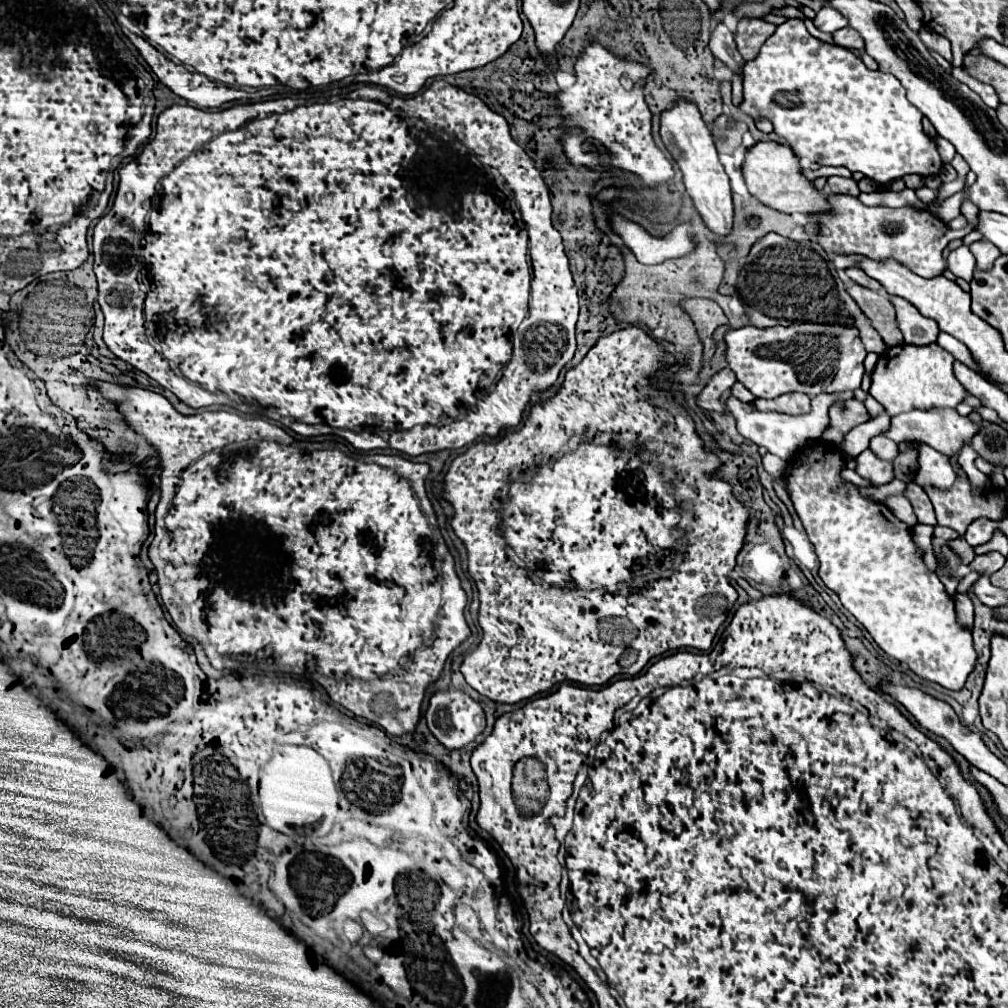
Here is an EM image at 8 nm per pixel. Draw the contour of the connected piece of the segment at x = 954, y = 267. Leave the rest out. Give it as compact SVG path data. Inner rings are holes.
M959 246L957 250L951 250L951 254L947 258L947 268L955 276L959 276L959 278L963 278L963 280L969 282L971 276L973 276L973 270L975 270L975 258L969 252L967 246Z

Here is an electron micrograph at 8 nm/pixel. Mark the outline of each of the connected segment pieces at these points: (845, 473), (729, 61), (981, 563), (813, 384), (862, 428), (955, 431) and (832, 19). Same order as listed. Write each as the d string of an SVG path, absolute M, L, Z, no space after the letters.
M844 466L841 471L841 476L844 480L857 485L857 486L872 486L868 480L865 480L859 476L854 470L849 469L847 466Z
M719 22L713 28L711 40L709 40L709 48L715 54L715 58L719 58L721 62L725 62L733 72L741 70L741 66L743 66L745 60L739 56L735 40L733 40L733 34L729 32L729 28L723 22Z
M989 552L989 554L977 554L973 562L969 564L969 570L977 572L979 576L989 576L999 570L1005 563L1005 557L999 552Z
M823 324L729 328L723 336L725 358L737 380L757 398L777 398L787 392L817 396L821 392L857 390L867 356L857 328L829 328Z
M881 412L877 418L865 422L865 424L859 424L855 426L847 436L845 436L845 442L843 442L843 452L849 452L853 458L857 458L863 450L867 450L869 446L869 440L877 434L881 434L885 428L889 426L889 414L887 412Z
M935 408L935 410L911 410L907 414L899 414L891 418L891 428L887 428L887 432L883 432L887 438L895 440L895 442L903 442L903 440L911 440L911 442L925 442L929 446L933 446L935 450L939 450L945 456L957 454L963 440L971 440L973 434L979 430L979 426L971 424L969 418L959 416L957 410L953 408Z
M823 6L823 8L817 12L817 16L813 18L813 24L815 24L821 32L833 34L835 30L847 26L849 22L847 22L847 18L843 18L837 10L833 10L833 8L829 8L829 6Z

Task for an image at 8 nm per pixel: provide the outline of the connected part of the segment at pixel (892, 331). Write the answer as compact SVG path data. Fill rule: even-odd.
M855 282L849 286L847 292L851 294L851 298L855 298L859 308L867 314L871 324L879 330L885 344L889 344L889 346L903 344L903 336L895 324L895 310L885 294L873 292Z

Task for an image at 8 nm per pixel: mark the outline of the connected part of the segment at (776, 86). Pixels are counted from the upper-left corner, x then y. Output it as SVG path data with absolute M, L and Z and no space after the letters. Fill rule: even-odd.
M789 18L787 22L779 24L777 30L775 30L775 34L769 36L769 38L765 40L765 44L761 46L757 58L745 64L745 68L743 68L743 100L741 100L741 104L739 104L739 110L745 112L745 114L749 114L749 116L755 118L755 120L759 120L759 118L769 120L769 122L773 124L773 128L775 128L775 134L787 140L787 144L791 146L791 150L795 152L795 156L797 156L799 160L817 162L817 164L821 164L821 166L845 166L845 168L849 168L851 172L861 172L861 174L865 174L869 180L873 180L873 182L877 182L877 184L889 184L889 182L893 182L893 180L897 180L897 178L903 178L905 174L931 176L931 174L937 174L937 172L941 170L941 166L943 166L935 142L925 134L925 130L923 130L923 126L921 126L923 114L919 112L919 108L911 106L911 102L905 98L905 92L903 92L899 80L897 80L895 76L891 76L891 74L885 74L885 72L879 72L879 70L869 70L869 68L863 64L863 60L861 60L855 52L851 52L849 48L843 48L843 46L839 46L839 44L827 44L827 42L823 42L823 40L811 36L809 30L805 28L805 22L799 20L799 18Z

